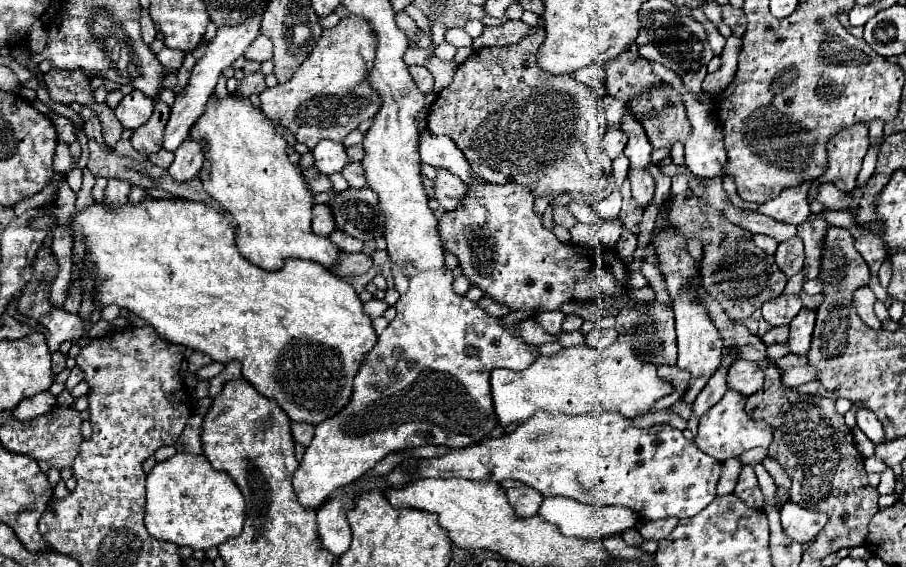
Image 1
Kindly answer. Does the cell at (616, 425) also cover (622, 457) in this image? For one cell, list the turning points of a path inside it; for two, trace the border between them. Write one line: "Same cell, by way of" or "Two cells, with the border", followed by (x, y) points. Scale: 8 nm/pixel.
Same cell, by way of (624, 456)

